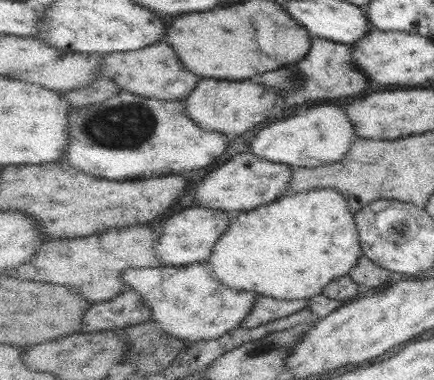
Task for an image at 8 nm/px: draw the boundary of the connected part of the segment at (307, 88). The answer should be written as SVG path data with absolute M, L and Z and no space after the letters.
M312 36L312 49L299 65L295 63L291 67L265 73L261 75L259 83L285 91L285 107L301 105L309 99L339 99L339 97L351 97L357 93L367 95L374 89L373 81L359 71L354 60L352 44L339 43L319 36Z

